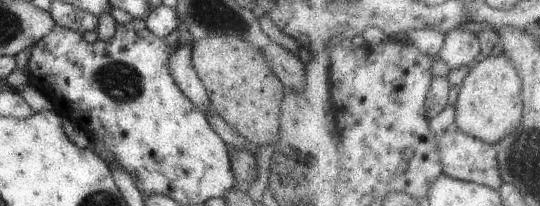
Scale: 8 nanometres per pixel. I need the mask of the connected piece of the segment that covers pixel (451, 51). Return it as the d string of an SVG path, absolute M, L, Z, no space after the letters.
M460 28L447 34L445 45L439 56L451 67L451 70L455 70L472 64L480 54L483 54L482 50L478 33Z

